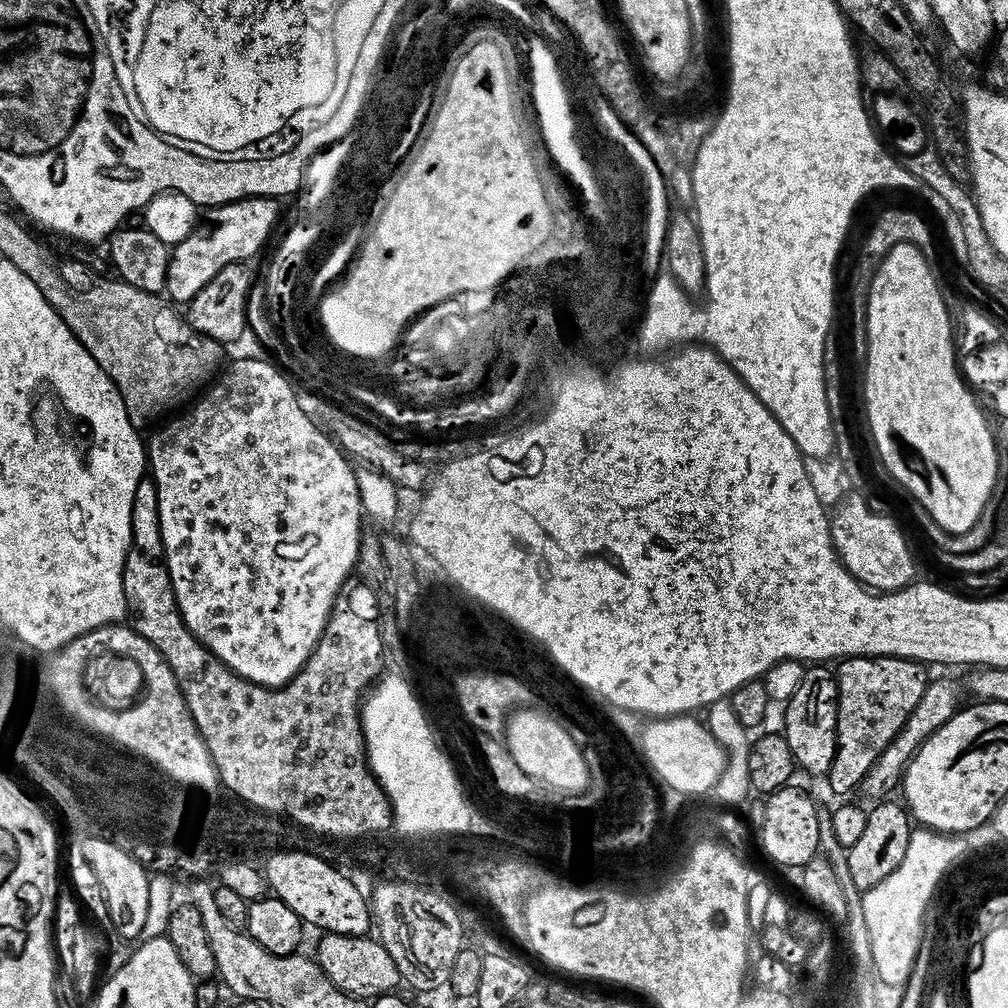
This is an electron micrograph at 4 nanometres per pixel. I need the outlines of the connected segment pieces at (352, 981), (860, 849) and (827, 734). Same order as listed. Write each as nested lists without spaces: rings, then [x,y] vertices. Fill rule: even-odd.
[[[323,933],[319,938],[314,958],[327,977],[344,993],[356,999],[372,1000],[395,991],[395,987],[401,985],[398,966],[377,939],[332,933]]]
[[[884,798],[873,808],[867,809],[868,817],[866,818],[866,826],[862,830],[862,834],[858,837],[858,842],[854,842],[854,846],[850,846],[846,850],[848,856],[848,876],[852,879],[852,884],[857,888],[857,893],[864,893],[868,888],[878,886],[887,875],[893,874],[894,870],[898,870],[900,865],[904,863],[910,849],[912,840],[912,828],[914,829],[913,821],[910,819],[910,813],[903,803],[888,800],[892,798]]]
[[[808,666],[794,694],[784,704],[782,734],[790,742],[799,771],[812,776],[827,777],[836,757],[836,727],[838,726],[838,690],[833,669],[828,666]]]

